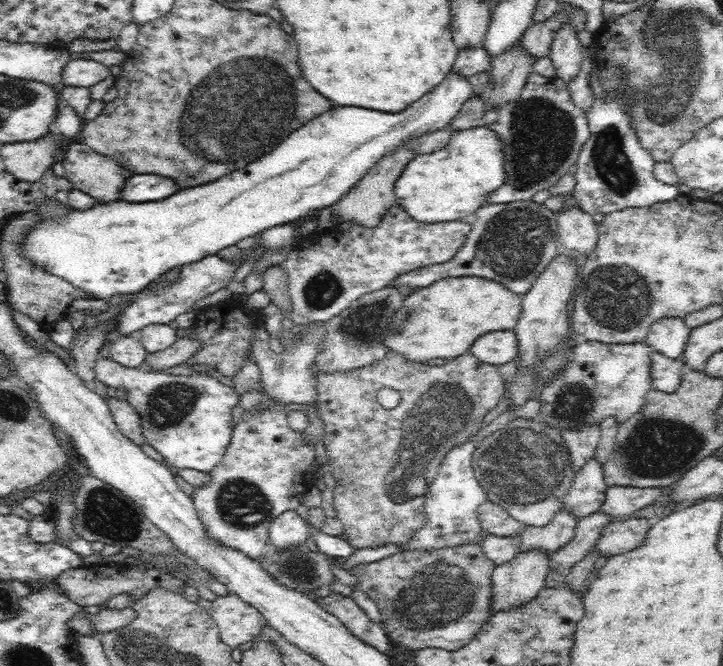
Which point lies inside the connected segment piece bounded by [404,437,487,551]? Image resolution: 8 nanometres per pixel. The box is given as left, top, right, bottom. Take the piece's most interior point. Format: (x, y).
(451, 503)

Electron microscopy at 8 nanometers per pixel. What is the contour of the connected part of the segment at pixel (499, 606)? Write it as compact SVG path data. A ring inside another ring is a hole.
M522 551L492 572L492 614L528 602L546 587L551 555Z

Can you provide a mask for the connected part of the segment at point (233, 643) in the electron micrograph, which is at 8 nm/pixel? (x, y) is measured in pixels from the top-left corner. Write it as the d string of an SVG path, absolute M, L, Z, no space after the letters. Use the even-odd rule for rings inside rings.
M230 592L212 601L208 612L216 621L222 642L233 649L254 641L267 624L264 616L258 614L257 608Z

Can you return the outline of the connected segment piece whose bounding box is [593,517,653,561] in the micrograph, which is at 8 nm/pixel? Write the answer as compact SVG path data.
M645 517L611 521L604 528L593 548L602 556L601 561L612 555L629 553L646 540L652 522L652 520Z

